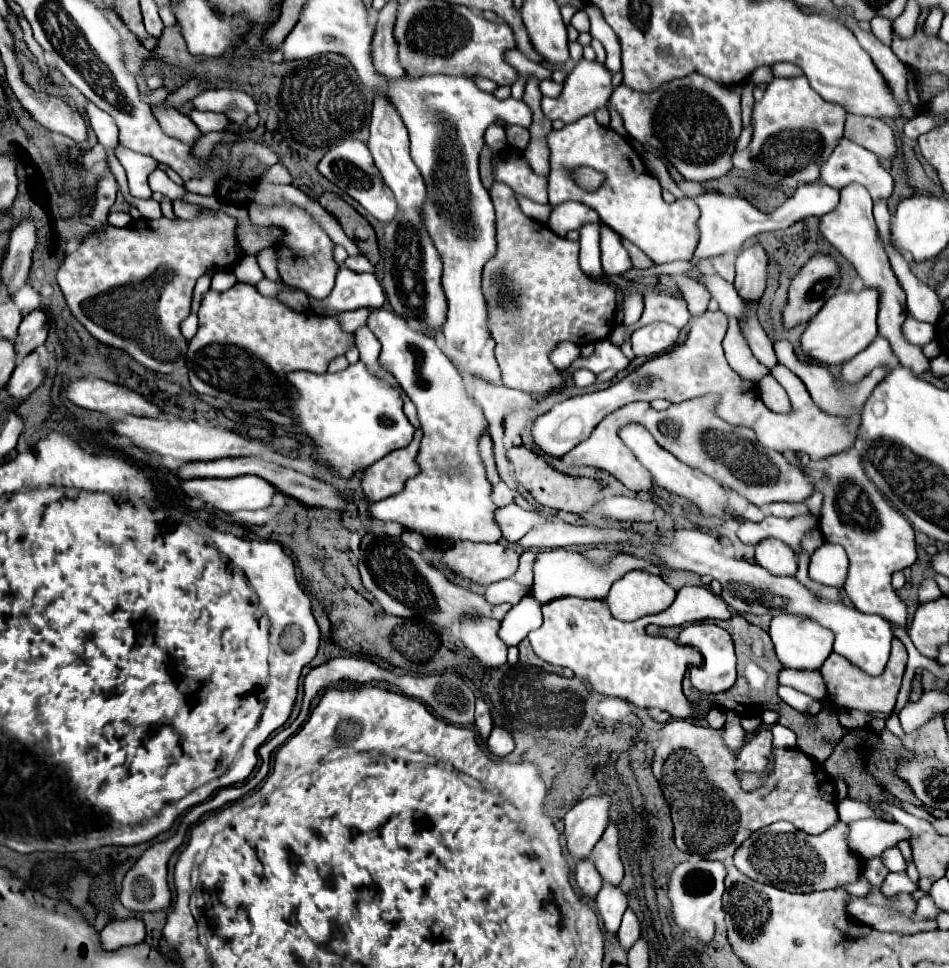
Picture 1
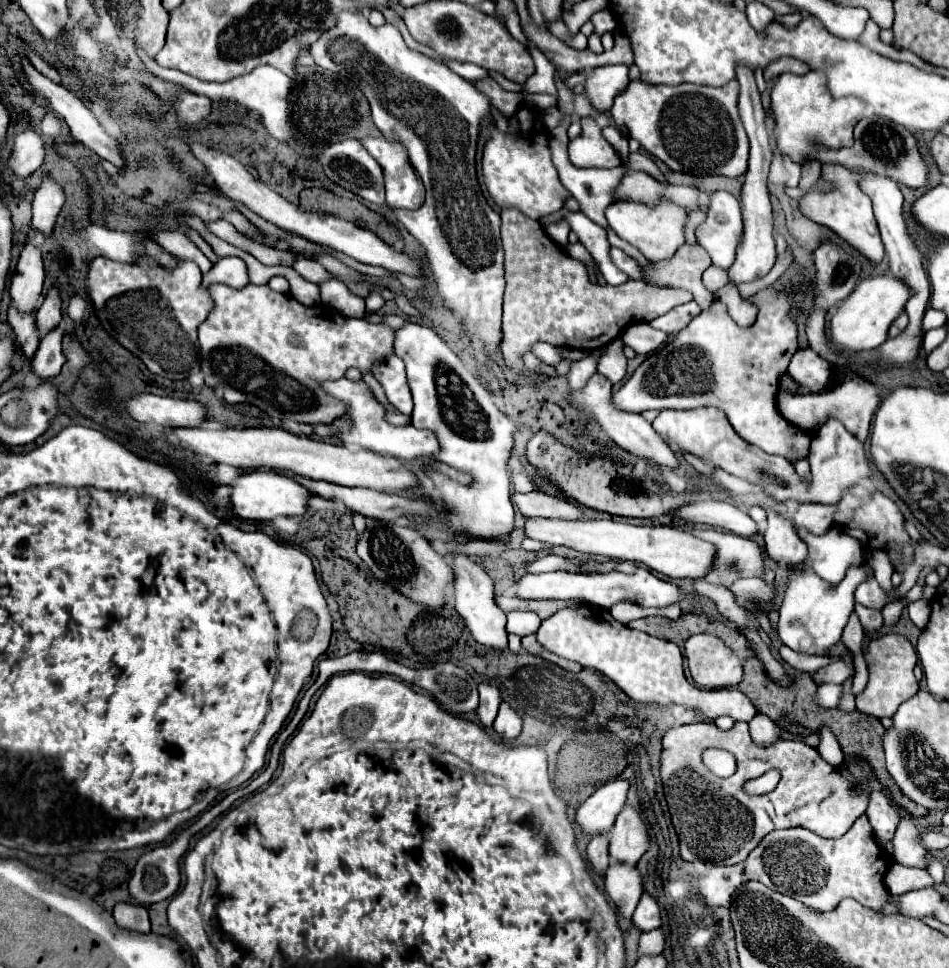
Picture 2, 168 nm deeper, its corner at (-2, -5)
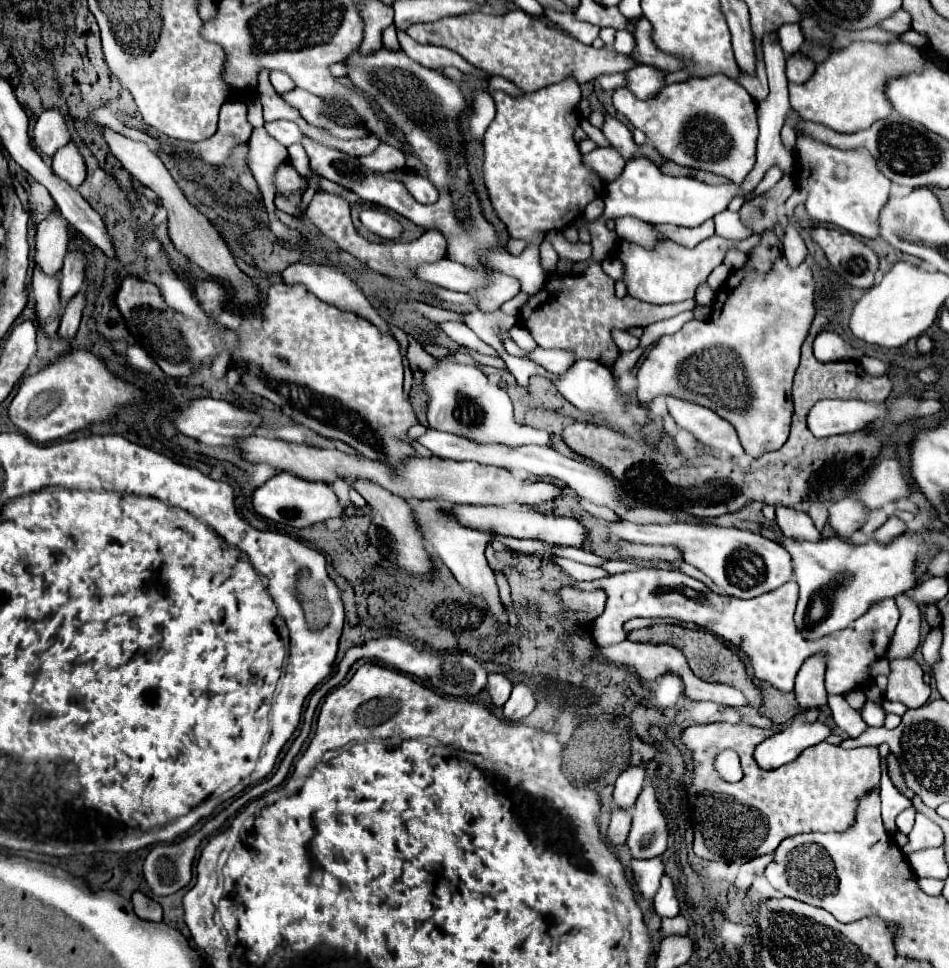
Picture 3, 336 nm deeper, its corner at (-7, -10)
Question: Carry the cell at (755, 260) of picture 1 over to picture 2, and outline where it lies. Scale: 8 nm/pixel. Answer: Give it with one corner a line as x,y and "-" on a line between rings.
739,67
737,81
741,85
739,113
741,113
741,121
745,125
745,131
749,135
751,151
749,151
749,169
745,173
745,183
743,183
743,189
741,189
741,209
743,209
745,233
743,233
741,245
737,247
737,259
729,269
729,277
733,279
733,283
747,283
747,281
765,277
771,271
771,267
775,265
773,217
771,217
771,203
769,203
769,189
767,189
767,173
769,173
773,153
771,153
771,137
769,137
769,133
765,129
765,123
763,123
765,115
763,115
761,95
757,91
753,73
745,67

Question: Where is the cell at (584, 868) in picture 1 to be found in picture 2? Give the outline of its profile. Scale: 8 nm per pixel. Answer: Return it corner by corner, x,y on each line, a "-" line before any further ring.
597,835
591,839
591,843
587,845
587,863
591,867
593,873
597,875
605,875
607,867
609,867
609,855
607,855
607,837
605,835

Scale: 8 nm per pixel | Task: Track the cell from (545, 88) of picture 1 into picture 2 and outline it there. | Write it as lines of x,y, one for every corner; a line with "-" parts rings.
573,95
573,107
579,117
597,117
599,115
599,113
593,113
593,109
589,109
589,101
585,101
583,95

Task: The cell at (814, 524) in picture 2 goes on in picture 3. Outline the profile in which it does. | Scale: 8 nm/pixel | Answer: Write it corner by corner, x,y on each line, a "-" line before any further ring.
852,496
844,498
844,500
830,501
830,504
828,522
830,522
832,530
842,538
850,538
868,520
868,510
870,508
866,508
860,500
852,498

